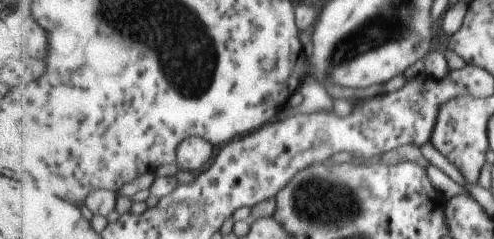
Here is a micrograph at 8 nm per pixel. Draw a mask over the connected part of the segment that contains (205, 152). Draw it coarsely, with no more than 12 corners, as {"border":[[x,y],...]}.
{"border":[[187,137],[177,149],[181,170],[200,173],[213,159],[214,146]]}

